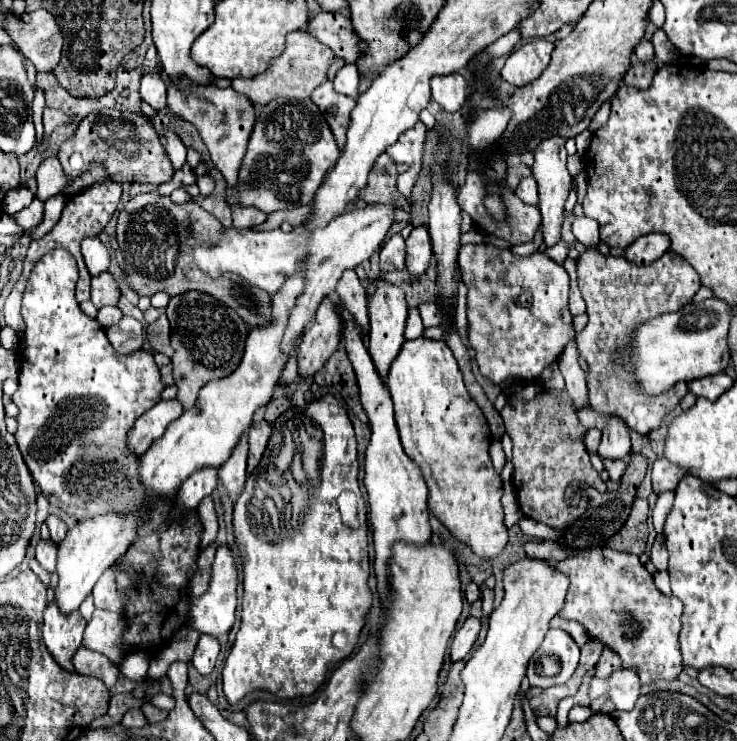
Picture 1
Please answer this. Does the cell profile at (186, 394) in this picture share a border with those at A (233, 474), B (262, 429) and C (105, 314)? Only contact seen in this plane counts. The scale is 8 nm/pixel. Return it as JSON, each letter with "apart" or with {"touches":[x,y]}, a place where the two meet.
{"A":"apart","B":"apart","C":"apart"}

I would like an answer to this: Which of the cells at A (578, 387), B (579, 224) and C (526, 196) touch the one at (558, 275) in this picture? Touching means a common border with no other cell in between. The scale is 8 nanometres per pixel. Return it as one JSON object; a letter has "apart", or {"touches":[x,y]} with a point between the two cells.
{"A":{"touches":[564,347]},"B":"apart","C":"apart"}

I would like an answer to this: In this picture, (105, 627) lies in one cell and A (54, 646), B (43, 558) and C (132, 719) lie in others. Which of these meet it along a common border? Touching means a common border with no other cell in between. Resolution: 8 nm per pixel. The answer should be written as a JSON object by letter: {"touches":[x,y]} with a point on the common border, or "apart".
{"A":{"touches":[83,633]},"B":"apart","C":"apart"}

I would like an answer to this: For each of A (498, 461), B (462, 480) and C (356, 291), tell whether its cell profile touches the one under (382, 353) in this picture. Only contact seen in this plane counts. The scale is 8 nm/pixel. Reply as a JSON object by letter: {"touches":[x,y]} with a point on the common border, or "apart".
{"A":"apart","B":{"touches":[395,358]},"C":{"touches":[368,313]}}

